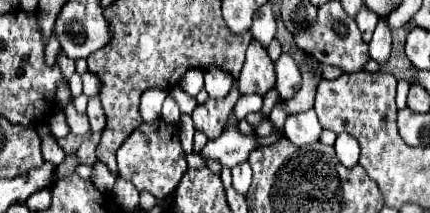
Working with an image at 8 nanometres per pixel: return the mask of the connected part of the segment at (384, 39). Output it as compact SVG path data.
M379 17L379 22L368 46L369 54L372 59L377 61L380 65L387 62L392 49L392 37L382 17Z

